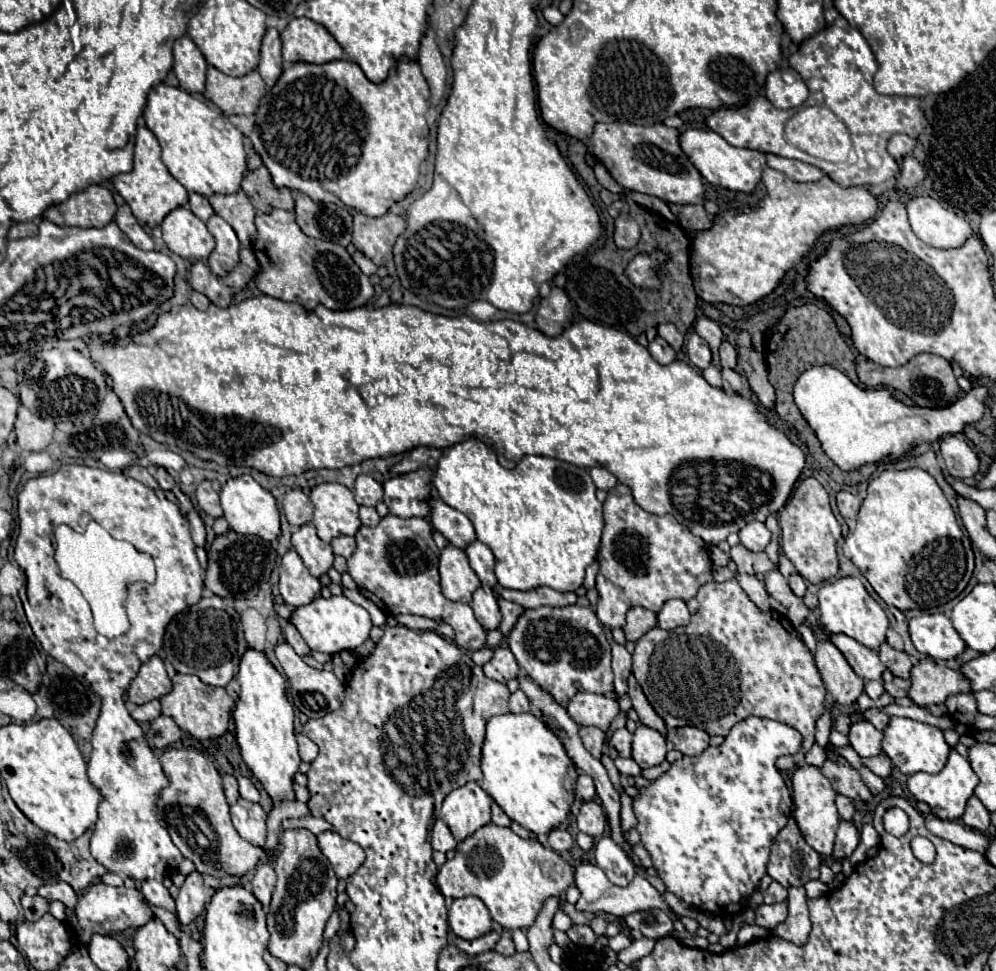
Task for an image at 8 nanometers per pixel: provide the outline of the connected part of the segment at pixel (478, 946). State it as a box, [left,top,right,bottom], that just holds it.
[454,926,502,954]

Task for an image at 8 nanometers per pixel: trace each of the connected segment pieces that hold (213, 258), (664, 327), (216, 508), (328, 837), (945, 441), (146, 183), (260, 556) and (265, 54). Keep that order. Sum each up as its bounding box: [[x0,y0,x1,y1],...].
[[206,214,240,276],[658,324,684,350],[196,480,223,518],[318,832,366,878],[940,436,978,476],[112,126,188,228],[204,530,276,598],[258,28,282,86]]

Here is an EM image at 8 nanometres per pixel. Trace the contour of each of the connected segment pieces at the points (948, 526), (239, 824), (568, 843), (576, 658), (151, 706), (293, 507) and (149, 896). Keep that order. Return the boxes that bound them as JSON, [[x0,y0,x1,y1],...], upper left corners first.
[[842,468,974,610],[230,798,266,846],[548,828,574,852],[508,604,614,702],[130,700,160,722],[284,488,314,526],[140,880,176,912]]

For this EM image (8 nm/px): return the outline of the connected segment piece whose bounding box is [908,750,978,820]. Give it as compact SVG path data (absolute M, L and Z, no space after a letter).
M956 750L950 752L948 762L944 766L942 772L938 774L926 774L926 772L916 772L908 778L908 790L910 794L918 800L930 806L932 814L942 818L942 820L958 820L964 814L964 806L966 800L974 794L974 788L978 784L978 776L974 774L974 770L970 768L968 758L960 756Z

